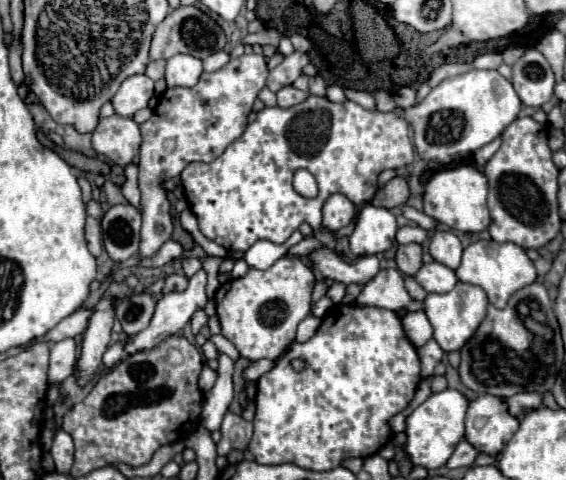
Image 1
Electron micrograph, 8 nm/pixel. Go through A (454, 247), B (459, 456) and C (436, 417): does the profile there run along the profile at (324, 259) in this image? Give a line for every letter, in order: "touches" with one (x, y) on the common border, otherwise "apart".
A: apart
B: apart
C: apart

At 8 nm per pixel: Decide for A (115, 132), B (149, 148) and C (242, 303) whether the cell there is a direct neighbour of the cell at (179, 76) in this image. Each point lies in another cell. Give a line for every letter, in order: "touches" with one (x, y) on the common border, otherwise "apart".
A: apart
B: touches (186, 87)
C: apart

